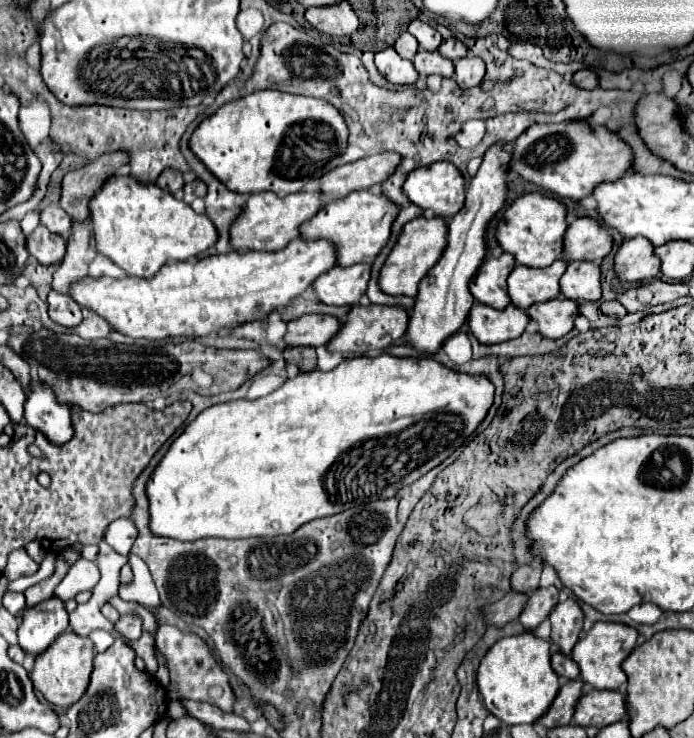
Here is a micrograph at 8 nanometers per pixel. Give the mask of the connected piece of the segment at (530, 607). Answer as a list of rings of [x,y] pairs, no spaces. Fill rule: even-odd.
[[[555,587],[533,591],[525,603],[521,617],[519,617],[521,625],[525,629],[537,629],[557,603],[559,603],[559,591]]]

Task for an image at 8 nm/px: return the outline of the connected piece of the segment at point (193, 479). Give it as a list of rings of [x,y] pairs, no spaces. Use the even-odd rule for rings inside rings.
[[[379,353],[377,357],[353,357],[349,361],[339,363],[331,371],[319,371],[313,373],[299,373],[293,379],[287,379],[277,391],[273,391],[267,397],[247,401],[227,401],[221,405],[213,405],[197,415],[195,421],[191,421],[185,431],[171,443],[169,451],[161,459],[161,463],[151,473],[145,493],[149,499],[149,529],[153,535],[169,537],[177,541],[197,541],[205,537],[219,537],[219,539],[249,539],[249,537],[277,537],[277,535],[291,535],[297,531],[303,523],[309,523],[319,517],[337,515],[349,507],[357,507],[363,503],[371,503],[377,499],[389,499],[393,497],[401,487],[411,485],[419,477],[423,477],[429,469],[437,467],[441,461],[445,461],[455,449],[459,449],[469,435],[479,427],[483,417],[487,415],[489,407],[493,405],[493,383],[483,375],[467,375],[457,373],[441,363],[433,361],[431,357],[417,357],[417,359],[399,359],[389,353]]]

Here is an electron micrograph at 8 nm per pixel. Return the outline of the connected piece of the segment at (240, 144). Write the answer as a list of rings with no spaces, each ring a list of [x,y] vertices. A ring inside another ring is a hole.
[[[267,89],[225,103],[203,119],[189,139],[189,149],[235,193],[273,191],[287,197],[339,165],[347,135],[341,113],[327,101]]]

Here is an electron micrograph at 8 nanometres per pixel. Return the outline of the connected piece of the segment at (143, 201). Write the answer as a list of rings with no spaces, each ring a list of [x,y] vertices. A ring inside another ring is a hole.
[[[117,173],[109,177],[103,183],[103,187],[91,197],[89,213],[93,221],[93,239],[95,239],[97,253],[111,259],[117,267],[121,267],[131,277],[149,279],[157,273],[161,265],[171,261],[191,259],[197,253],[209,249],[213,241],[217,241],[217,229],[213,229],[213,223],[209,221],[209,217],[195,213],[187,203],[177,201],[169,191],[159,189],[155,183],[139,183],[131,175]]]

